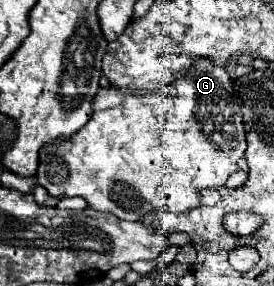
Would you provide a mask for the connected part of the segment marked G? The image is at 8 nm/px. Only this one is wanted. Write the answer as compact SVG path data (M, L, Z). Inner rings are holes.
M195 58L195 66L185 70L185 76L173 78L171 86L165 86L161 90L133 90L125 92L117 86L101 86L99 92L93 98L93 116L91 120L77 130L71 138L61 138L59 144L47 144L39 152L39 170L37 170L37 182L51 194L51 196L83 196L91 208L101 210L101 212L111 212L123 220L139 220L143 214L151 210L169 210L169 212L185 212L193 206L199 204L199 190L201 188L217 188L227 182L227 178L237 172L237 160L243 158L247 150L247 140L245 140L245 130L243 130L243 114L241 108L235 104L235 94L233 94L233 80L227 72L225 66L219 66L213 58Z

